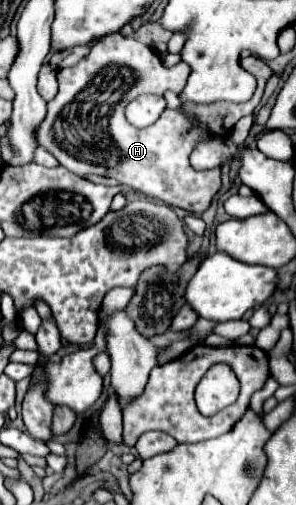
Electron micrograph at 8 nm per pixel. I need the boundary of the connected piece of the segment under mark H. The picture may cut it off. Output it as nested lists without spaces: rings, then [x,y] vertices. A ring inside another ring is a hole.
[[[105,34],[93,40],[93,46],[85,58],[75,66],[59,70],[59,92],[47,102],[47,116],[35,130],[35,140],[41,148],[51,152],[61,166],[77,176],[109,176],[121,184],[163,200],[171,206],[185,208],[191,214],[201,214],[209,208],[213,196],[221,186],[219,170],[193,170],[189,154],[197,140],[209,134],[227,136],[235,122],[257,108],[265,82],[273,76],[273,70],[257,56],[241,58],[241,66],[257,78],[255,98],[236,104],[215,102],[207,105],[183,103],[185,112],[197,116],[197,124],[191,124],[181,112],[165,110],[163,116],[149,128],[135,128],[125,120],[125,106],[139,94],[163,94],[173,90],[179,96],[186,85],[191,68],[179,62],[173,68],[163,68],[161,58],[145,44],[125,38],[121,34]],[[233,120],[233,126],[227,122]]]

